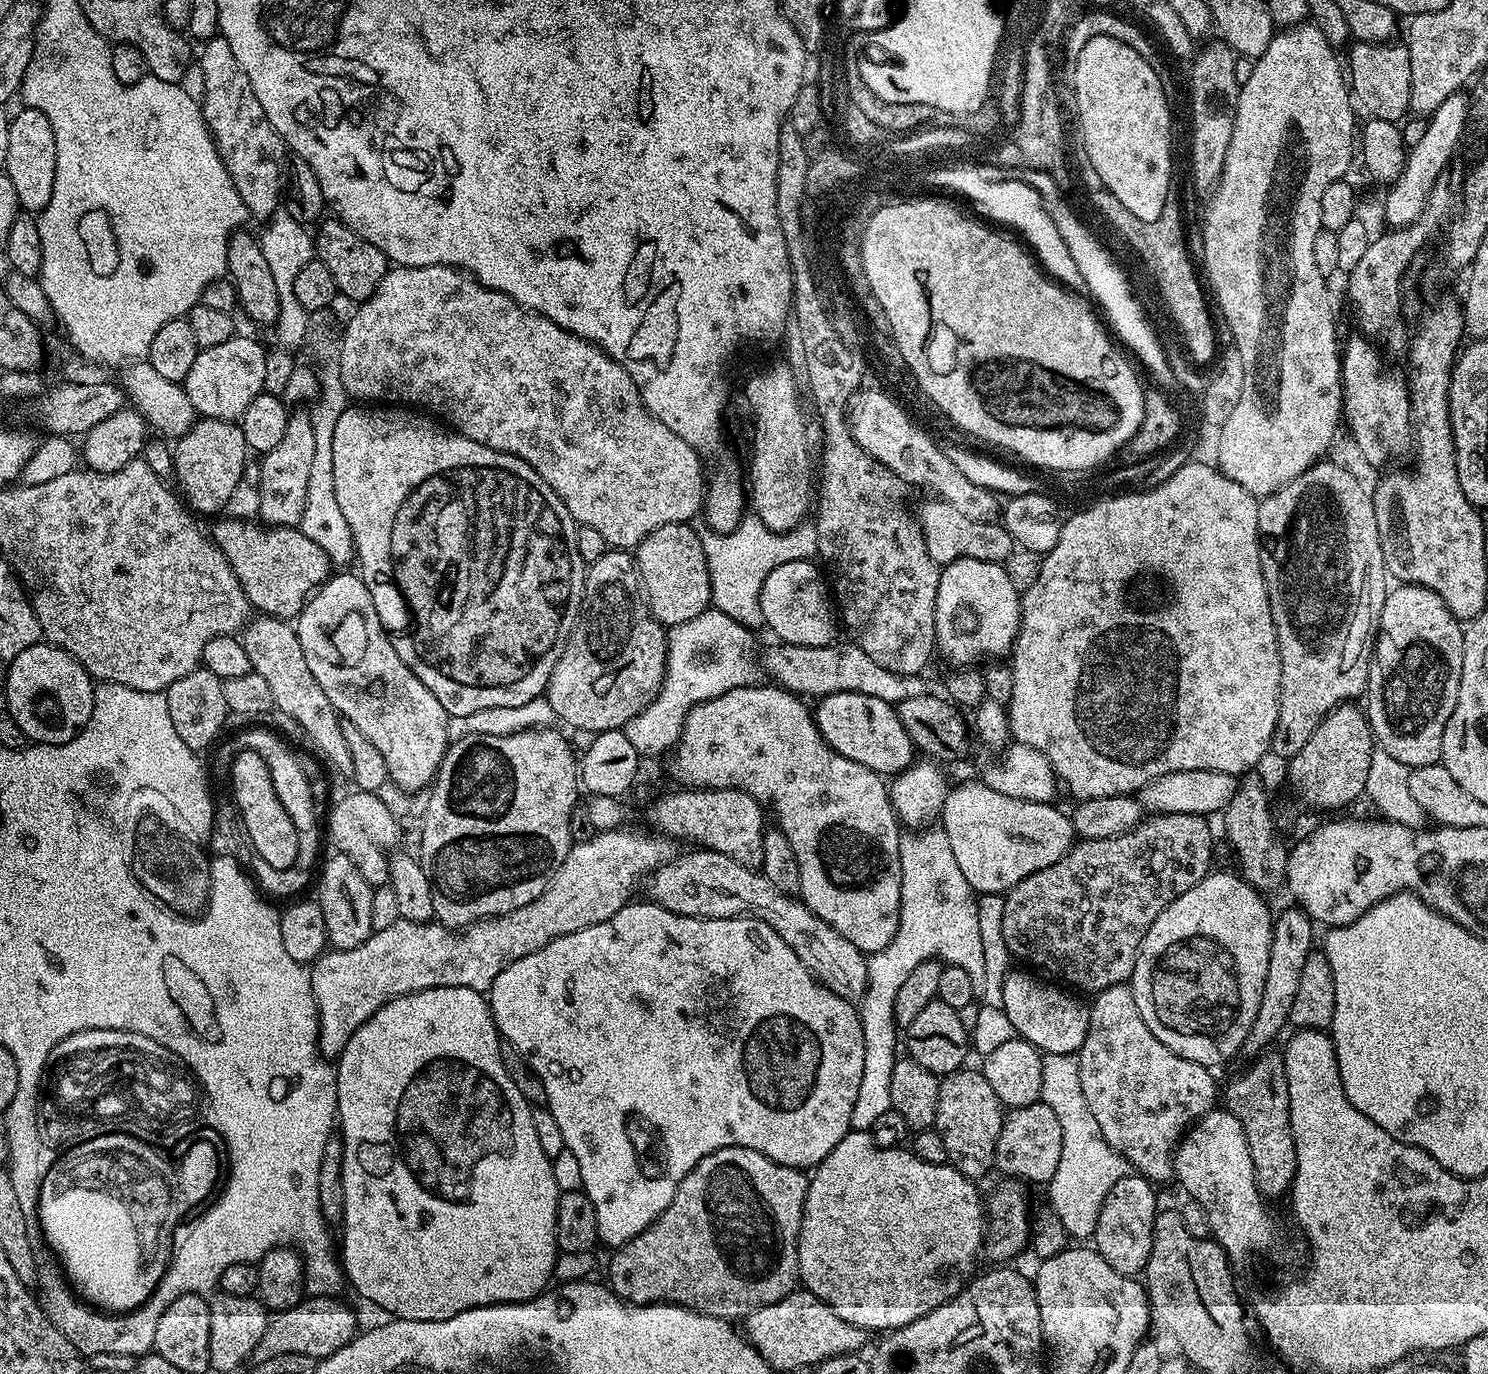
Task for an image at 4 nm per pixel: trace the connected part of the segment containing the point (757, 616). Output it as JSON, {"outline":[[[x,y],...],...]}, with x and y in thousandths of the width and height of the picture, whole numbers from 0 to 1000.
{"outline":[[[507,374],[501,375],[496,384],[490,387],[471,389],[472,400],[476,407],[476,417],[481,445],[489,447],[493,453],[506,459],[513,454],[511,433],[512,424],[520,412],[526,409],[546,408],[550,400],[550,389],[546,380],[536,381],[530,386],[515,384]]]}

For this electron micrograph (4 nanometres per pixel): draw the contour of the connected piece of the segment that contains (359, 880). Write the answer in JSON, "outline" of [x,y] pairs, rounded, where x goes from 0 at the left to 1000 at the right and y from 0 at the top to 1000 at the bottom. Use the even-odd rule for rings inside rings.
{"outline":[[[223,622],[223,624],[218,627],[218,632],[215,635],[215,644],[212,646],[211,654],[216,662],[220,686],[224,691],[238,691],[238,689],[243,689],[243,686],[246,686],[246,683],[250,680],[249,674],[250,648],[251,644],[247,643],[246,639],[243,639],[241,630],[238,630],[235,624]]]}

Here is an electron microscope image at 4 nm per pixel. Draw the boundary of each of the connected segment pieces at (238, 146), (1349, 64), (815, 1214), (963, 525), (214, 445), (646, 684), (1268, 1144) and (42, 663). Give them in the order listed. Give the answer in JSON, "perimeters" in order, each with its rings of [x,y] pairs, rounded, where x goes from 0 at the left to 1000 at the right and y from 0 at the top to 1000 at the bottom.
{"perimeters":[[[[146,28],[139,30],[135,35],[137,36],[135,38],[134,36],[133,45],[136,48],[136,54],[138,59],[138,68],[136,78],[140,96],[148,110],[149,118],[152,121],[163,147],[167,151],[167,158],[172,159],[173,157],[175,162],[179,161],[185,156],[190,148],[190,123],[192,119],[191,101],[185,97],[184,92],[181,92],[176,76],[173,75],[173,71],[171,71],[171,63],[168,63],[168,57],[165,57],[165,51],[163,51],[163,48],[160,48],[160,42],[157,42],[157,36],[155,36],[155,31]]],[[[911,31],[905,36],[907,38],[906,44],[905,41],[905,52],[907,56],[907,66],[911,78],[917,85],[931,89],[941,89],[947,84],[948,39],[946,31],[938,31],[915,32]]],[[[571,822],[566,831],[563,831],[563,834],[560,834],[560,837],[555,840],[554,845],[548,848],[543,860],[536,898],[537,934],[542,940],[546,940],[550,946],[554,946],[560,953],[560,956],[563,956],[563,959],[569,959],[569,962],[584,970],[594,971],[599,967],[614,962],[618,958],[622,958],[623,955],[633,951],[636,946],[640,946],[648,935],[654,931],[657,925],[656,916],[659,916],[663,899],[663,876],[660,870],[659,873],[659,868],[656,865],[658,864],[638,846],[620,846],[620,843],[615,841],[610,835],[591,836],[587,830],[585,823]]],[[[625,362],[620,368],[617,378],[622,394],[622,400],[625,400],[625,406],[628,406],[628,409],[630,411],[638,410],[644,406],[657,406],[660,409],[675,410],[681,401],[681,392],[674,381],[659,380],[649,377],[634,363]]],[[[132,305],[129,312],[124,317],[118,318],[114,326],[116,330],[116,346],[121,352],[122,364],[130,373],[148,373],[156,364],[156,360],[161,355],[161,349],[165,346],[165,338],[167,337],[168,327],[165,325],[165,319],[161,308],[155,306]]],[[[409,400],[399,410],[394,411],[392,434],[388,437],[387,455],[378,467],[376,478],[368,494],[367,511],[374,525],[382,527],[388,532],[413,533],[420,529],[443,504],[448,488],[449,460],[447,455],[438,449],[435,444],[428,418],[425,402],[422,400]]],[[[850,764],[825,792],[825,809],[828,810],[837,825],[840,846],[843,846],[844,862],[847,870],[854,872],[866,867],[871,856],[870,809],[867,804],[867,777],[860,765]]],[[[28,467],[17,470],[9,479],[1,499],[5,520],[12,525],[12,531],[24,541],[44,541],[58,528],[63,517],[65,502],[59,488],[38,469]]]]}

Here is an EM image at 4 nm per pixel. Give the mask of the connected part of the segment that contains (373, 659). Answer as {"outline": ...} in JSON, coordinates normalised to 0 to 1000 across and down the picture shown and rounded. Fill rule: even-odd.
{"outline":[[[234,415],[229,419],[221,418],[220,421],[208,434],[202,448],[198,449],[198,456],[200,461],[200,467],[203,467],[203,476],[206,476],[206,485],[208,485],[208,491],[214,493],[214,499],[219,502],[219,508],[228,519],[231,524],[238,525],[249,541],[254,545],[254,549],[259,555],[261,568],[272,575],[287,574],[293,567],[293,562],[300,546],[302,536],[301,535],[301,518],[284,499],[284,496],[267,479],[263,466],[259,460],[254,450],[254,444],[251,444],[251,438],[249,429],[241,418],[236,419]]]}

